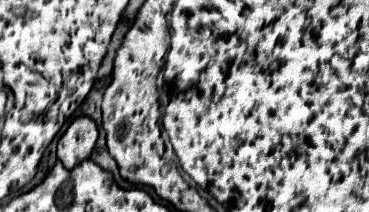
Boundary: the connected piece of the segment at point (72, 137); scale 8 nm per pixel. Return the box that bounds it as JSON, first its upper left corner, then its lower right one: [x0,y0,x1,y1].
[58,116,96,168]

